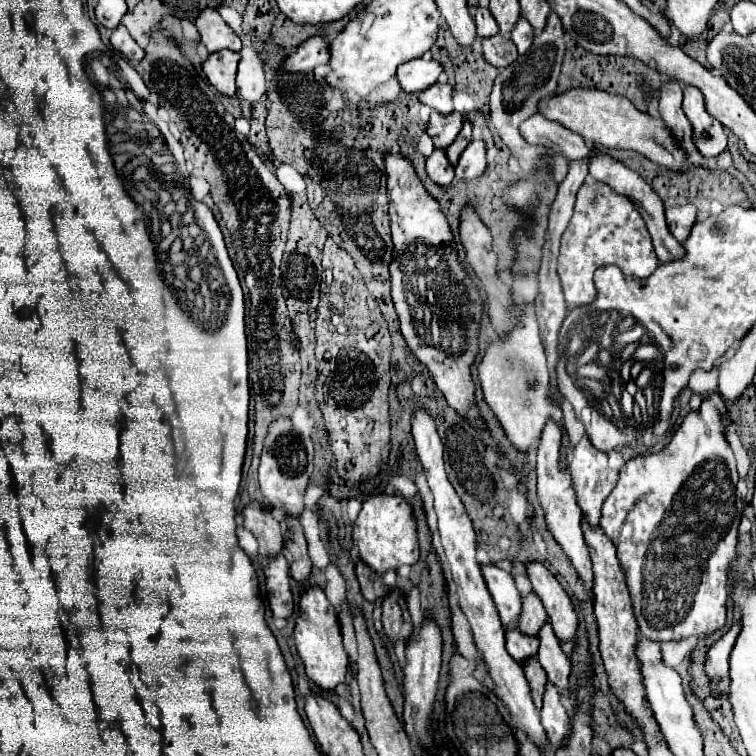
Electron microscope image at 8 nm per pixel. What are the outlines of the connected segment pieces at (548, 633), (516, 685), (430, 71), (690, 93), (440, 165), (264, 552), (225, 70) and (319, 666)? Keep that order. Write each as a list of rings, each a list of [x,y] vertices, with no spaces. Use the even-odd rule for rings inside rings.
[[[544,623],[540,633],[540,647],[538,647],[538,661],[546,669],[548,681],[562,689],[564,695],[568,695],[568,675],[570,675],[570,659],[560,649],[558,639],[550,627],[550,623]]]
[[[416,411],[414,419],[412,419],[412,435],[414,435],[414,441],[416,441],[416,451],[418,451],[420,463],[424,467],[428,485],[430,485],[432,495],[434,495],[434,509],[436,509],[436,515],[438,515],[438,531],[440,531],[440,537],[442,537],[446,561],[450,563],[452,577],[454,577],[454,583],[456,583],[458,605],[460,605],[462,613],[466,615],[466,619],[472,625],[472,633],[474,633],[476,645],[480,647],[480,651],[484,655],[484,661],[488,665],[490,677],[498,685],[500,697],[508,703],[512,713],[520,719],[520,723],[526,729],[526,733],[530,735],[530,739],[536,745],[540,745],[544,741],[546,733],[544,733],[544,729],[540,725],[538,709],[532,703],[530,687],[528,687],[528,681],[526,681],[526,677],[522,673],[522,665],[518,665],[518,661],[514,661],[510,657],[510,653],[506,651],[506,647],[504,647],[504,631],[506,629],[500,623],[498,611],[494,609],[494,601],[492,601],[492,597],[490,597],[490,593],[486,589],[484,577],[480,573],[480,565],[478,565],[478,561],[474,557],[476,555],[476,535],[474,535],[472,523],[470,523],[470,519],[466,515],[466,509],[464,509],[460,497],[456,495],[452,483],[446,477],[444,461],[442,461],[442,443],[440,443],[440,437],[436,433],[434,419],[428,413],[424,413],[424,411]]]
[[[412,59],[408,63],[402,63],[398,67],[398,83],[402,91],[406,93],[418,93],[432,83],[438,81],[438,75],[442,73],[442,65],[438,61],[426,61],[426,59]]]
[[[684,85],[682,111],[692,123],[692,141],[704,157],[718,157],[726,151],[726,129],[704,111],[702,93],[696,87]]]
[[[436,149],[428,159],[426,159],[426,175],[440,187],[446,187],[454,179],[454,169],[446,159],[446,153],[442,149]]]
[[[250,503],[244,509],[244,527],[258,539],[258,553],[264,559],[274,559],[284,551],[284,537],[278,525],[278,519],[262,509],[258,503]]]
[[[224,49],[224,51],[216,51],[212,53],[202,69],[204,75],[208,77],[208,81],[222,93],[232,97],[236,93],[236,85],[234,85],[234,77],[236,77],[236,65],[240,61],[240,55],[236,51]]]
[[[310,587],[302,595],[300,607],[302,607],[302,613],[296,619],[296,627],[294,627],[296,651],[306,667],[308,679],[314,685],[318,685],[322,691],[334,693],[334,689],[344,683],[346,673],[348,673],[348,655],[342,647],[342,631],[340,631],[338,613],[328,603],[328,599],[320,587]]]

